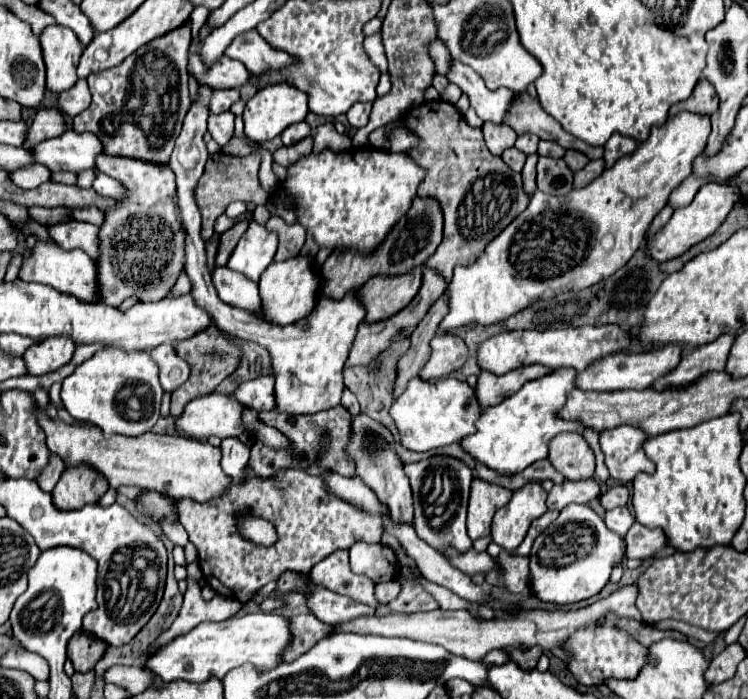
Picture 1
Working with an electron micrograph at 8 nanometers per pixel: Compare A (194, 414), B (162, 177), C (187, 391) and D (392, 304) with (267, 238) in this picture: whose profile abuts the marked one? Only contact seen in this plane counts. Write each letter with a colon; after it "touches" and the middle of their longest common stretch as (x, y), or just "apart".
A: apart
B: apart
C: apart
D: apart

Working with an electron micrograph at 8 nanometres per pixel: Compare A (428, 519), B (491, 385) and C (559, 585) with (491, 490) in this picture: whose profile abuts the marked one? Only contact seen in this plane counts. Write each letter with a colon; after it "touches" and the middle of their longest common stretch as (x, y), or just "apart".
A: touches (467, 510)
B: apart
C: apart

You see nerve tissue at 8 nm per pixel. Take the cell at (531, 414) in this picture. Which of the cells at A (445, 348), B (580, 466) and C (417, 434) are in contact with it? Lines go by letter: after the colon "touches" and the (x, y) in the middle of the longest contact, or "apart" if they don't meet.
A: apart
B: touches (559, 434)
C: touches (474, 426)

